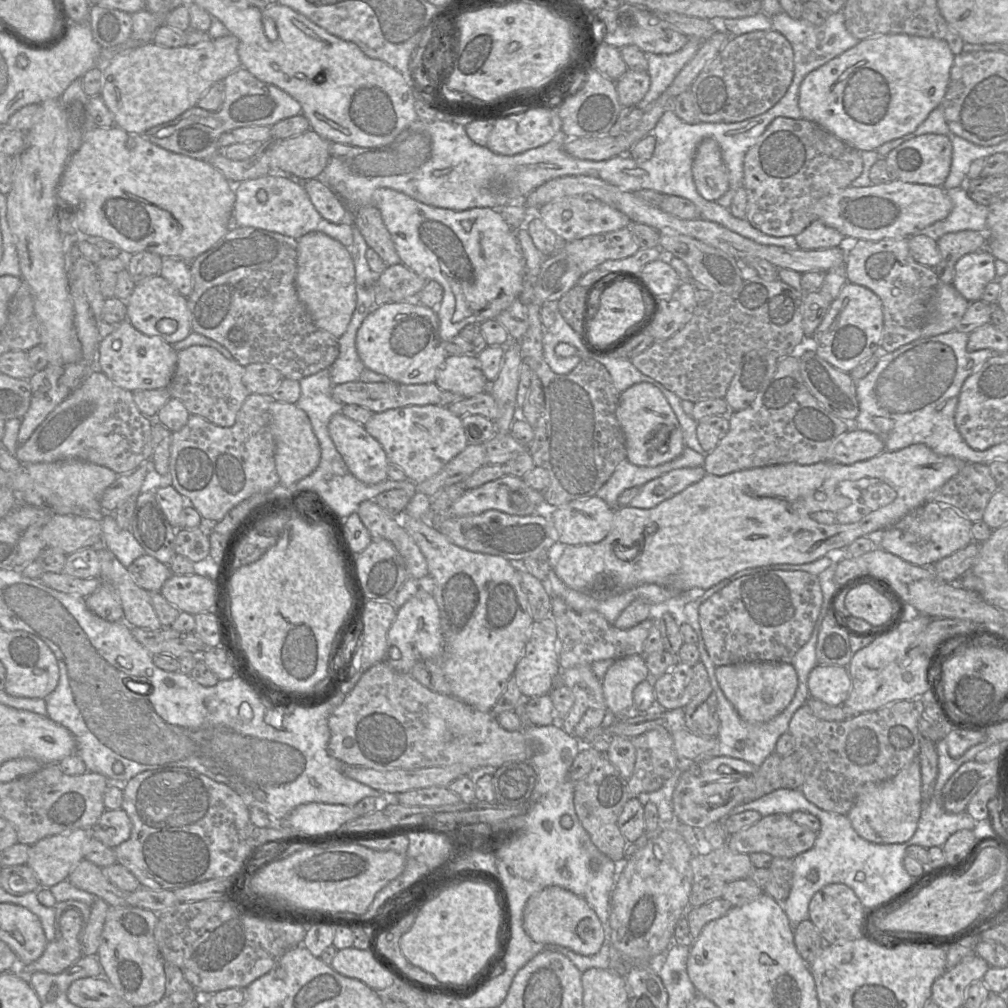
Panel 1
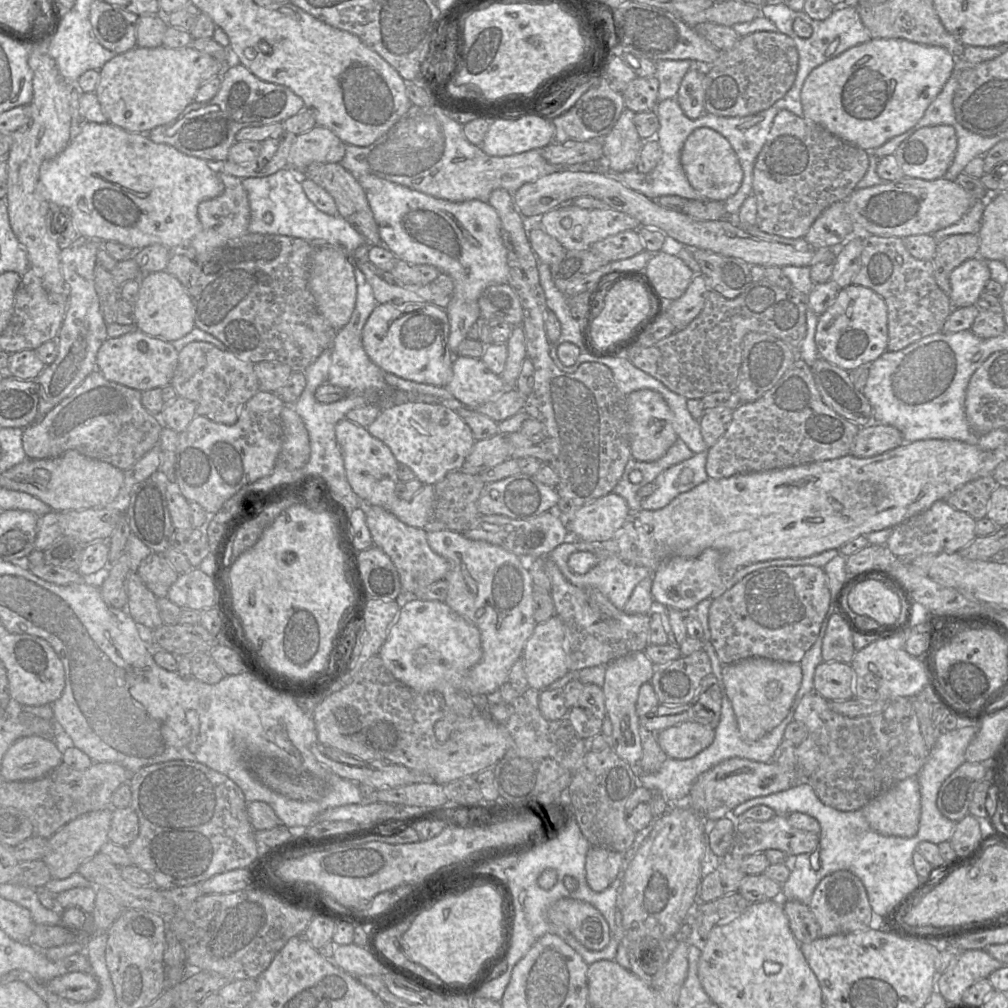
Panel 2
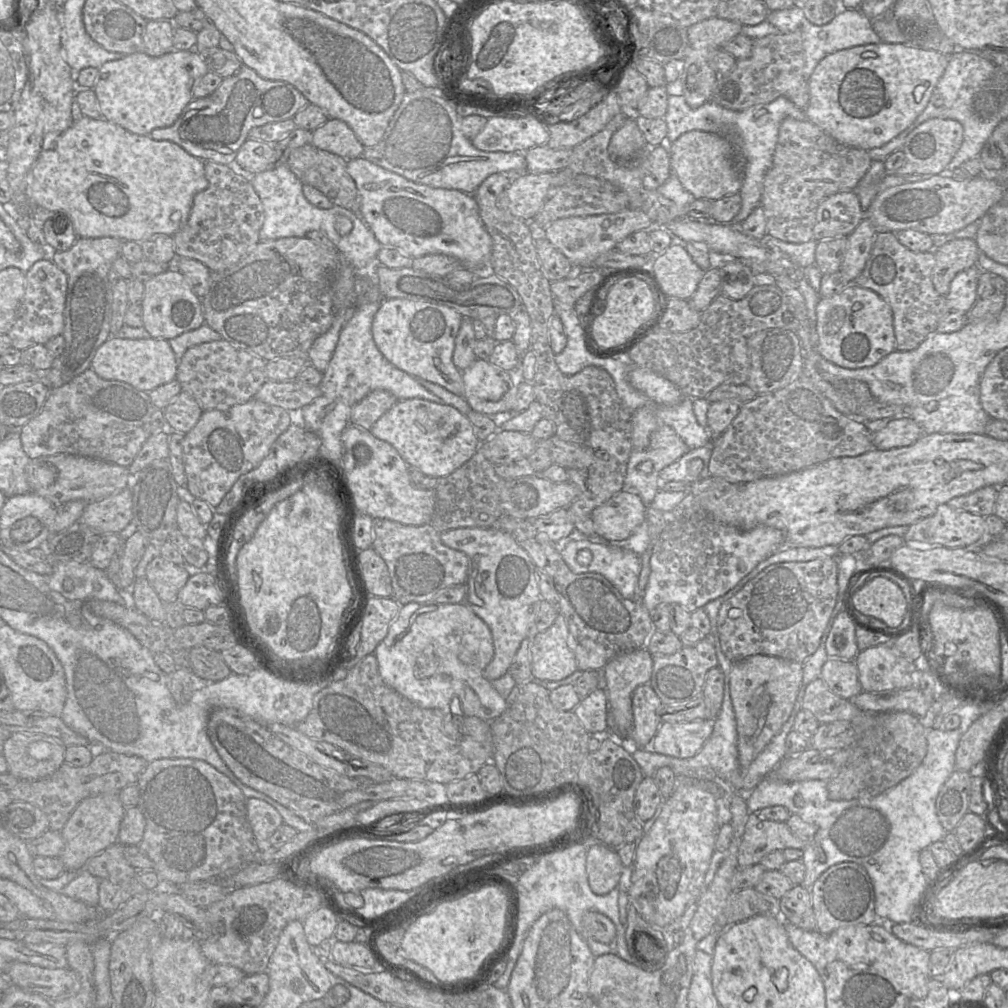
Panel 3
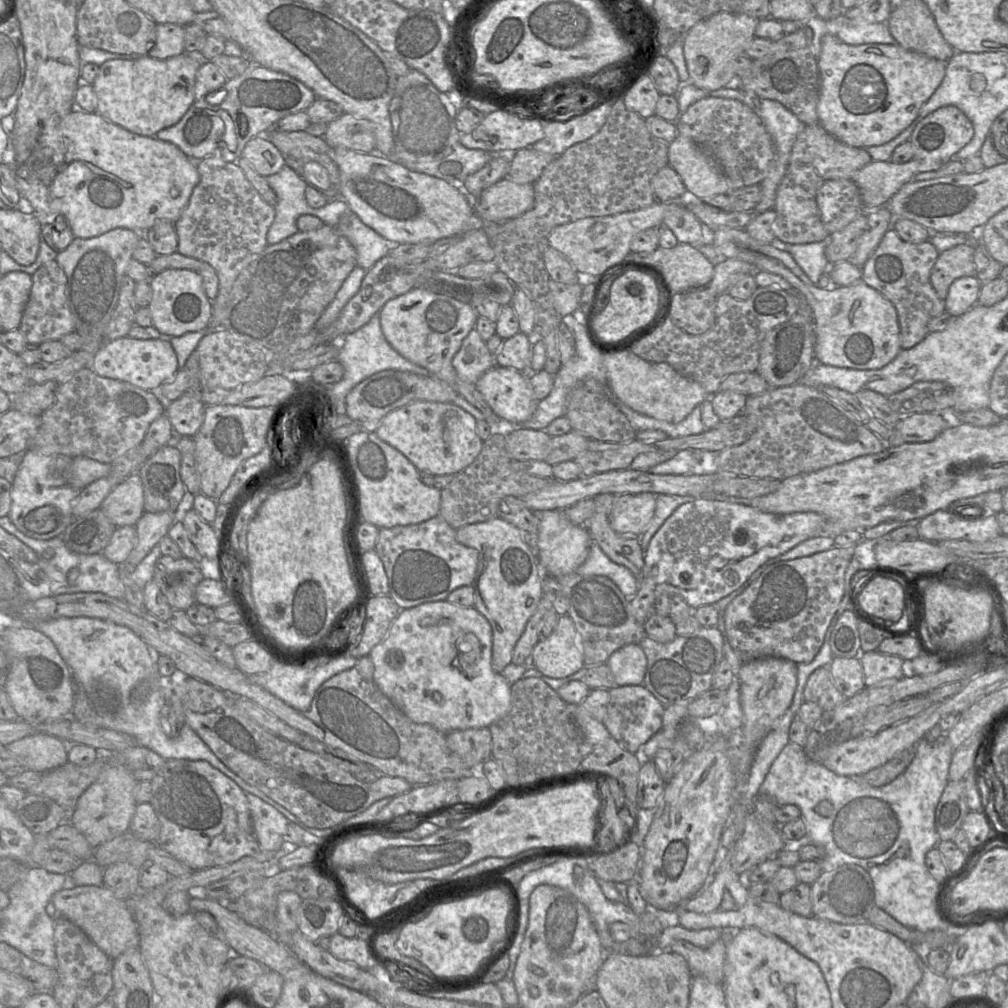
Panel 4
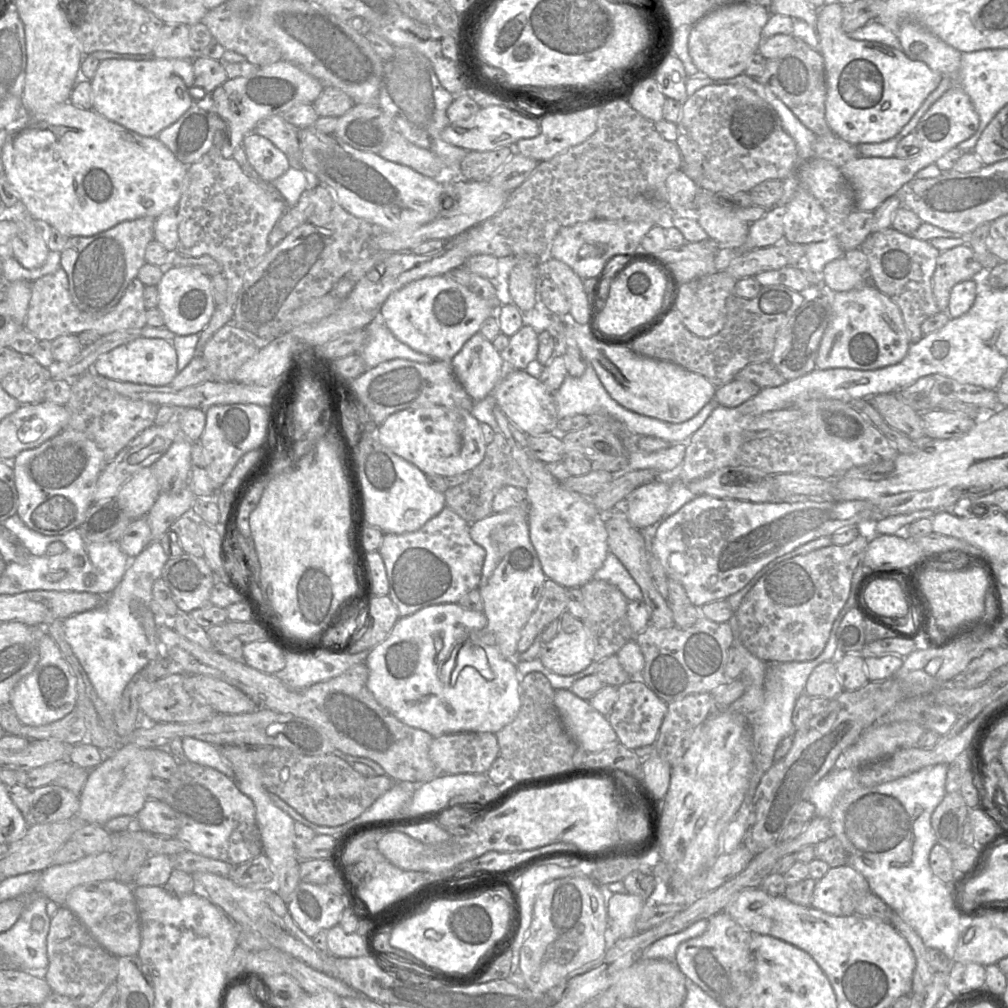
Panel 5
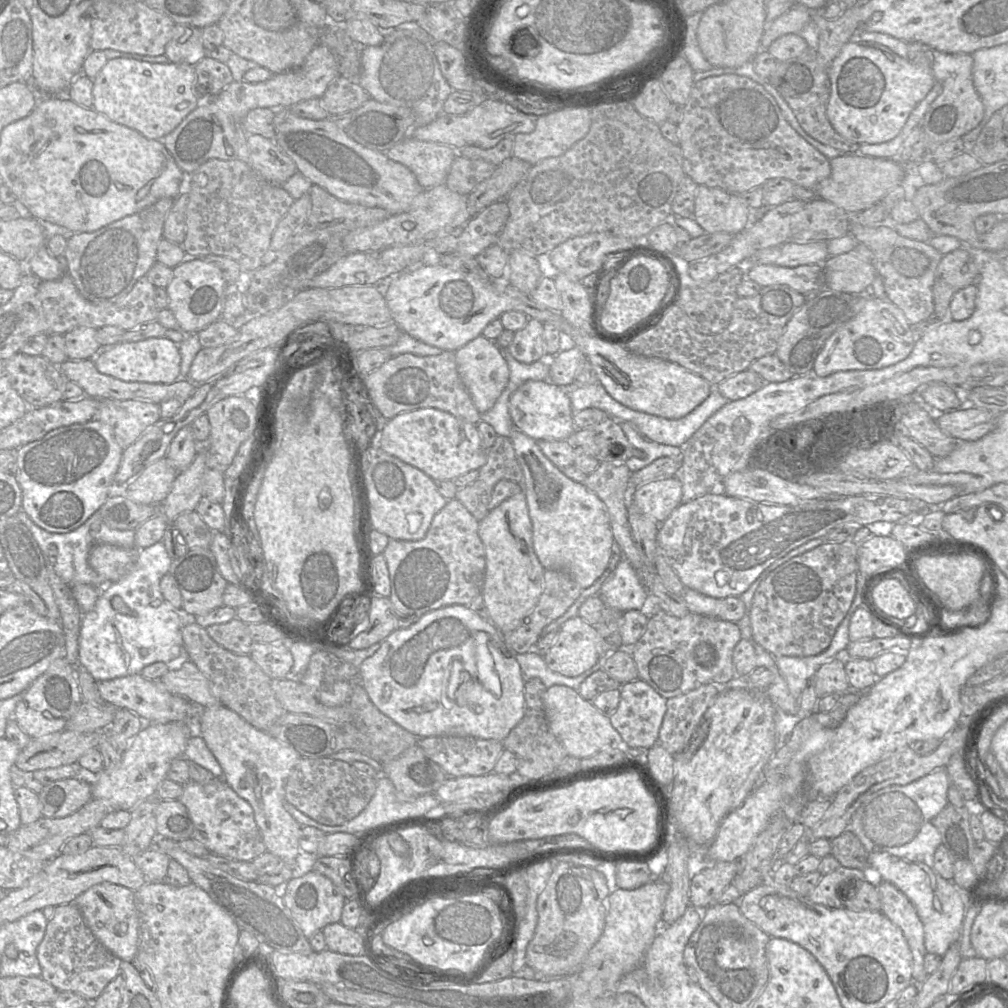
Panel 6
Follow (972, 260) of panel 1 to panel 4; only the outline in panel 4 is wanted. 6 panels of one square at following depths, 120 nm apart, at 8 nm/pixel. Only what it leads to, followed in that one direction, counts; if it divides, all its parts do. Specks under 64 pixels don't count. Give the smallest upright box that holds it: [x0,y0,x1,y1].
[945,276,982,317]

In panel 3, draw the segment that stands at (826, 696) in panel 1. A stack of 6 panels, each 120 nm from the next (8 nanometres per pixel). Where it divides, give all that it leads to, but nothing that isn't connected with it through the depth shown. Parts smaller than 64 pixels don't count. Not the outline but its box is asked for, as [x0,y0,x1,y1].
[821,657,863,699]

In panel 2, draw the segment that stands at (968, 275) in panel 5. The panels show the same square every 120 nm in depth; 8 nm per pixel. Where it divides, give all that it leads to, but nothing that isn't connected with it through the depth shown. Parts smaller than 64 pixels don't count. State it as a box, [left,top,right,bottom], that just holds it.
[933,234,980,294]

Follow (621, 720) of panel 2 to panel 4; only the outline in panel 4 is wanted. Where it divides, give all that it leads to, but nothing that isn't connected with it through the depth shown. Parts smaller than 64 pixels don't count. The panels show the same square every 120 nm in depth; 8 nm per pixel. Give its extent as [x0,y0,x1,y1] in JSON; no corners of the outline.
[606,643,647,686]

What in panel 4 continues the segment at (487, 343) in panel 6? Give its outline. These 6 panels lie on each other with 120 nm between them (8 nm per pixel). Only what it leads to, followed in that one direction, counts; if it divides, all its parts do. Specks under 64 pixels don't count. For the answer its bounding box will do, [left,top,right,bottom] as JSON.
[452,328,496,384]

